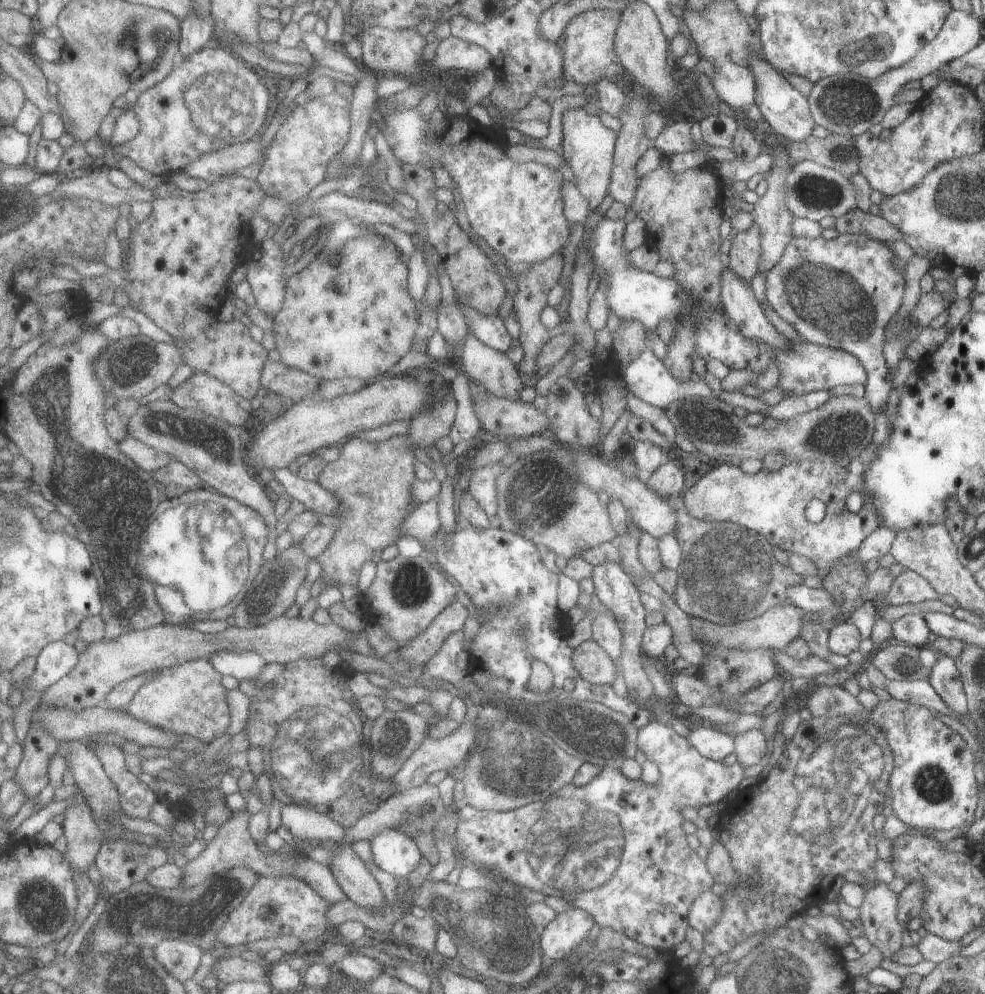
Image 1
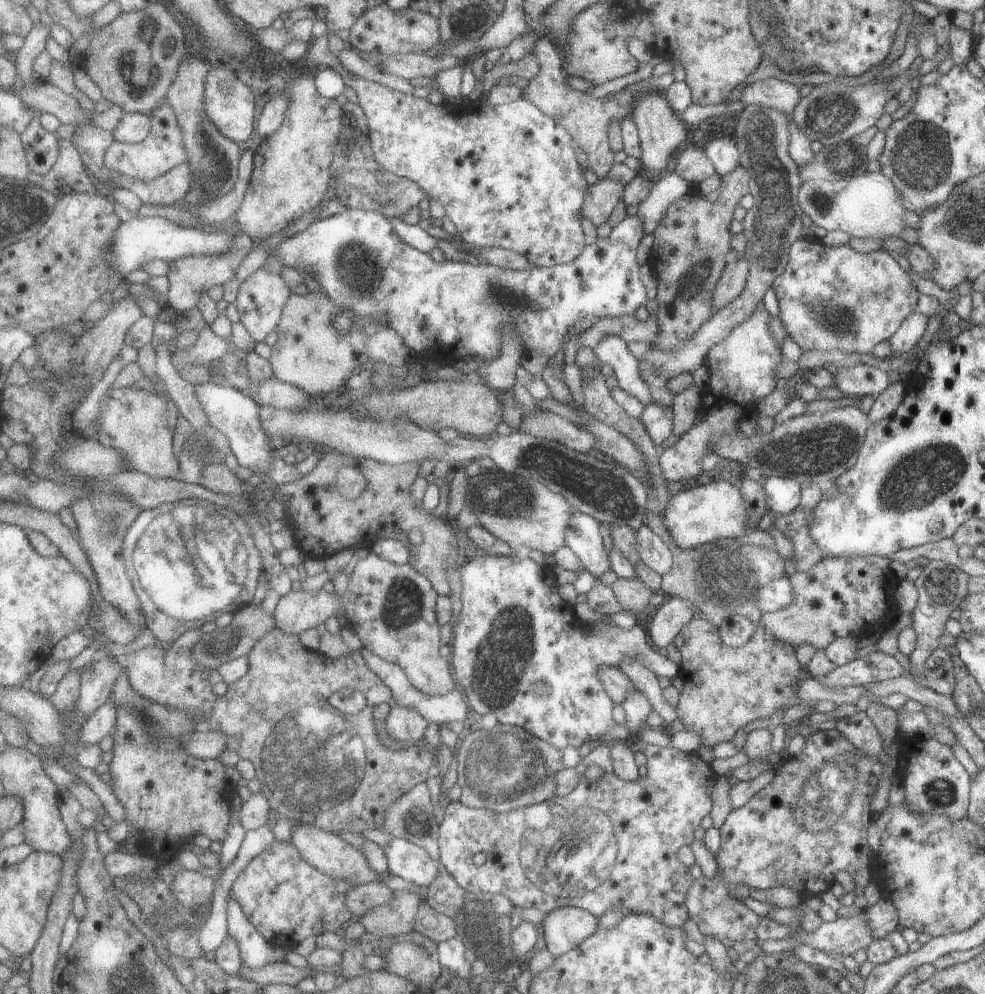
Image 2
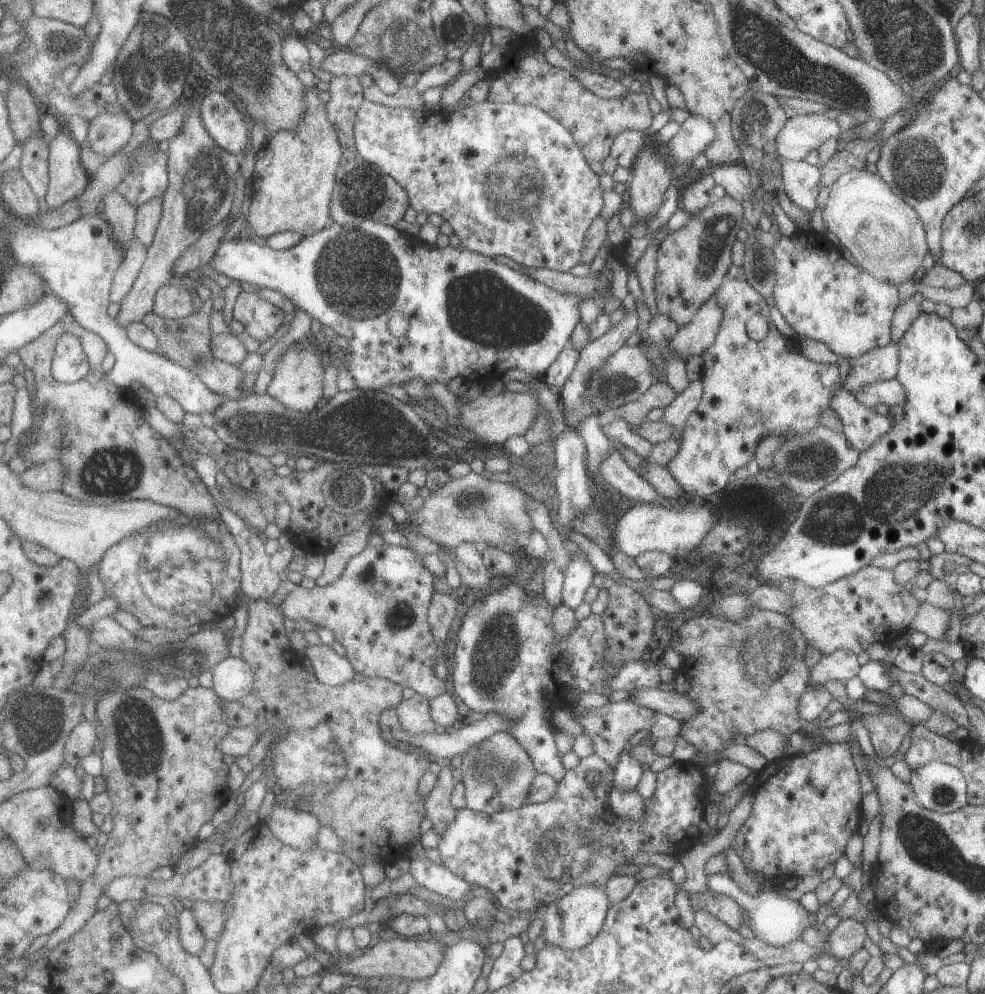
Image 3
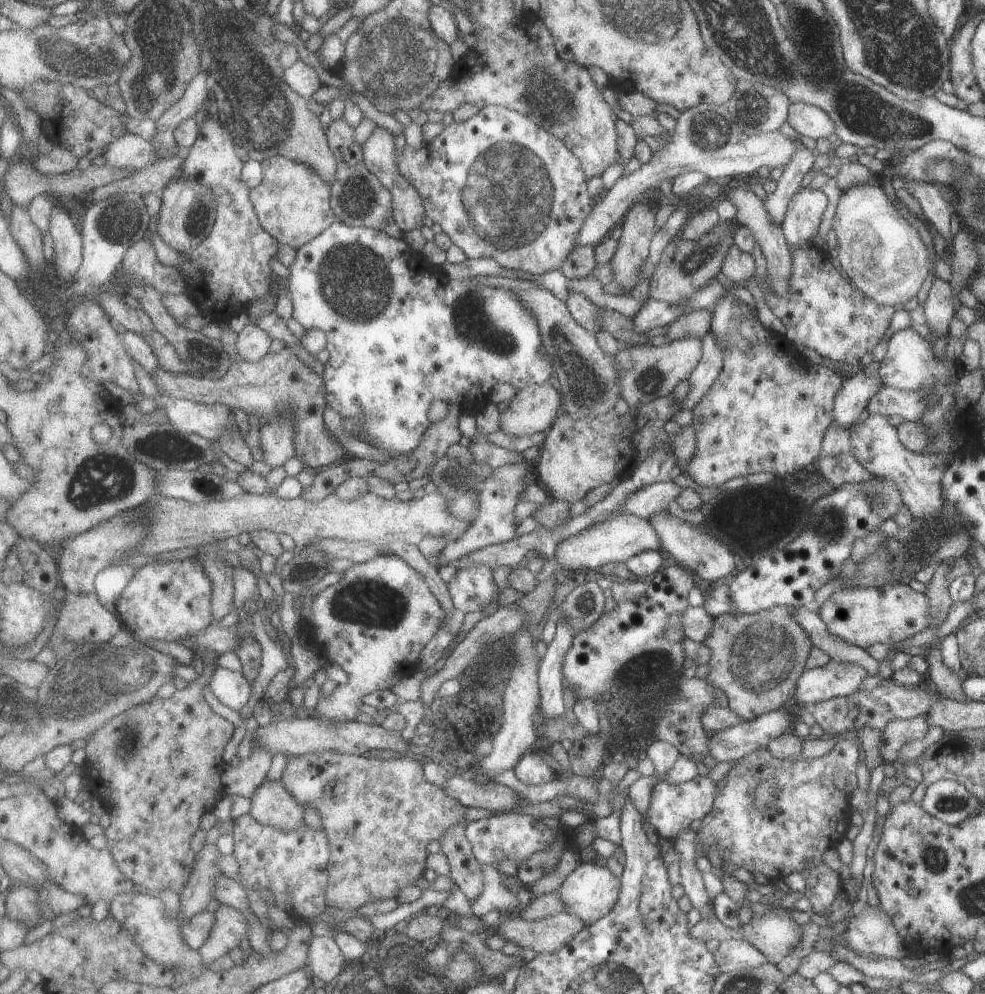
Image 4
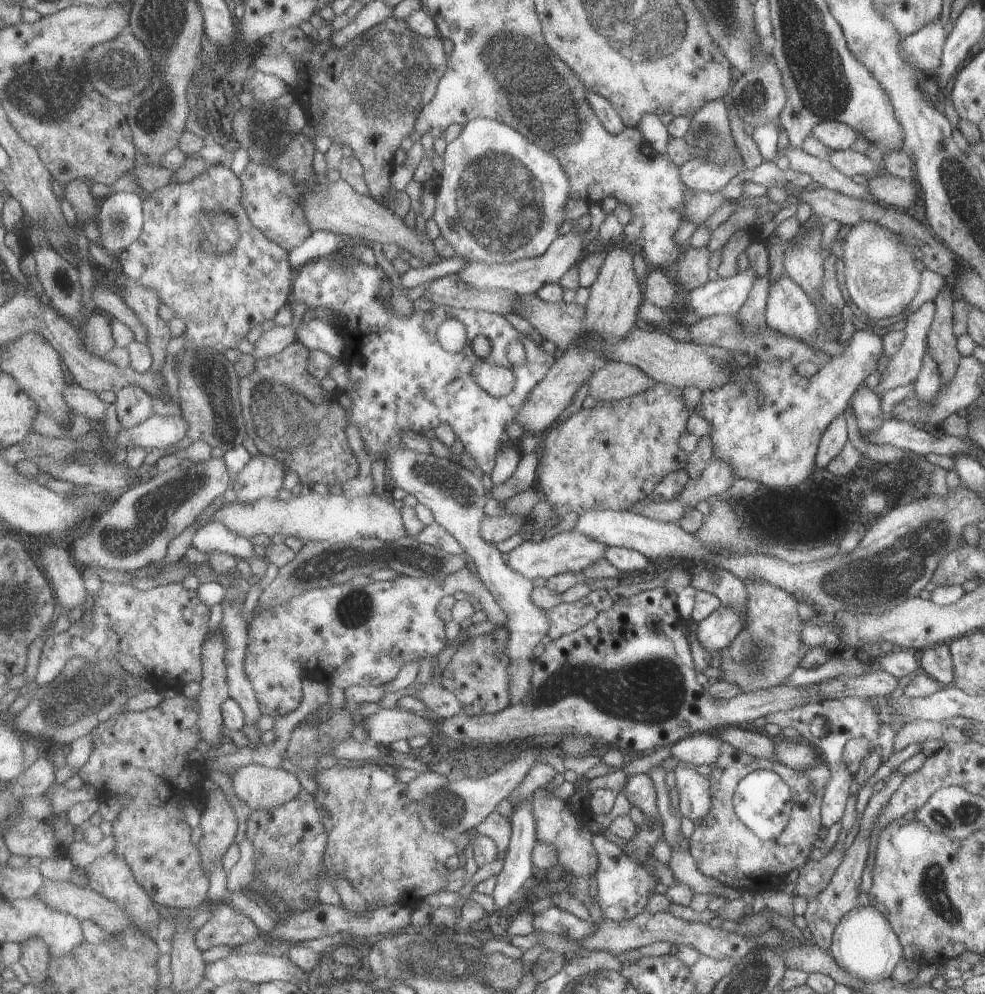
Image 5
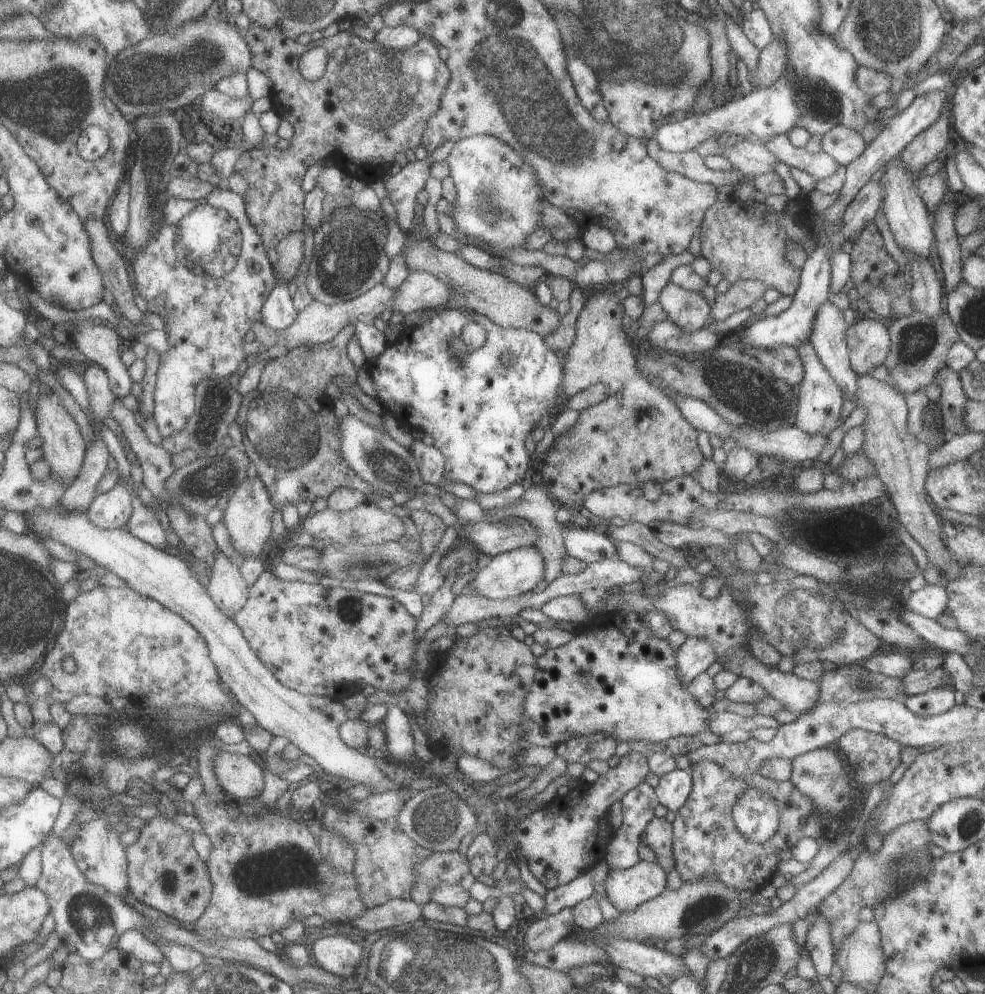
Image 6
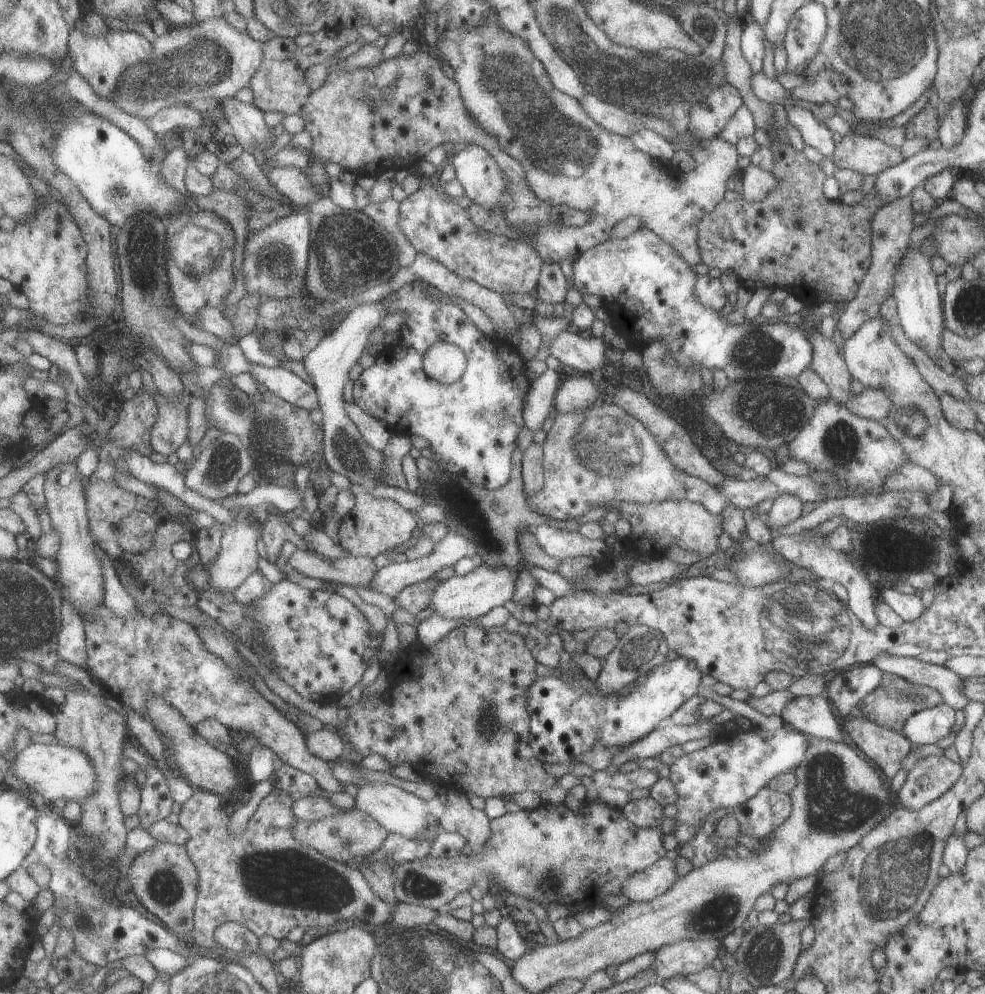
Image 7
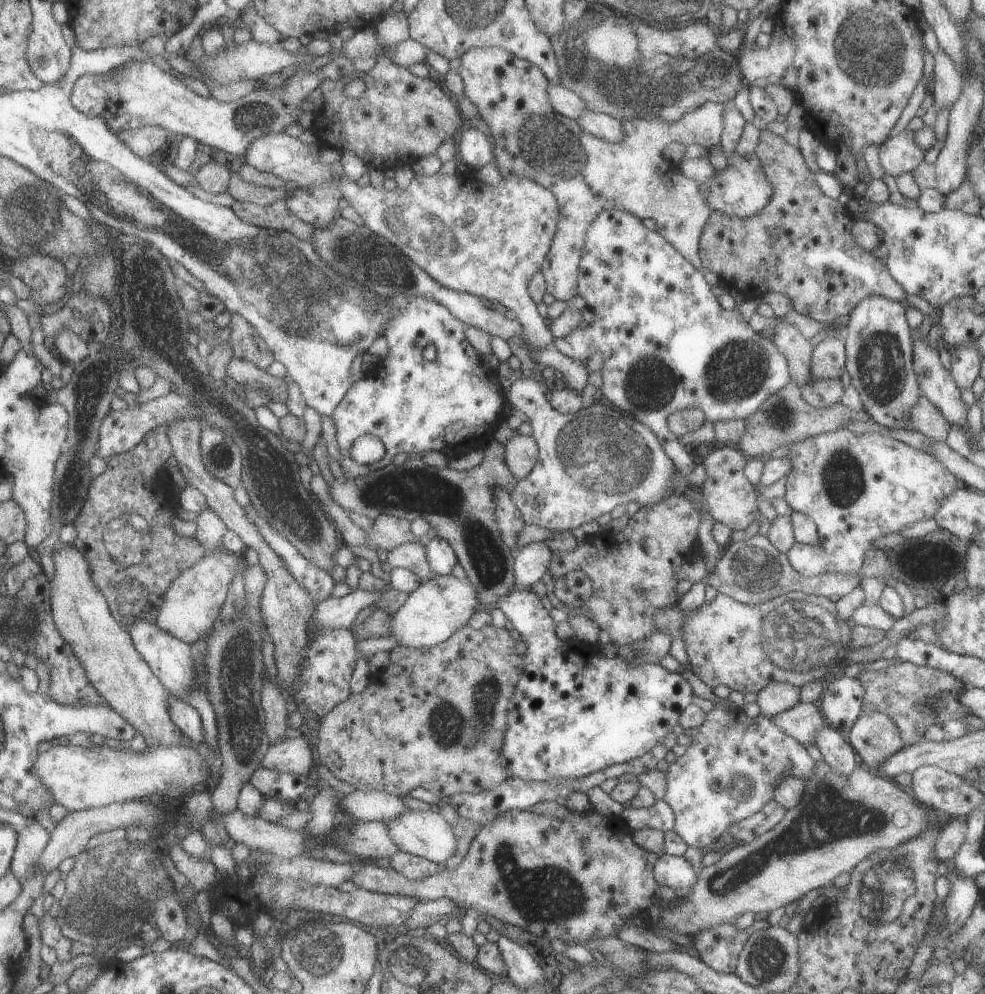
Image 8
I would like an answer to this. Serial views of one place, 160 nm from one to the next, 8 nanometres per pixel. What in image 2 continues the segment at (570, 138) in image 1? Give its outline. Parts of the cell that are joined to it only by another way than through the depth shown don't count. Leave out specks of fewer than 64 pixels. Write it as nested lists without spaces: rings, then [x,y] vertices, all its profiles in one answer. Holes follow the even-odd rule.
[[[542,37],[534,47],[534,56],[540,66],[540,72],[530,80],[528,86],[522,90],[523,99],[528,99],[531,104],[541,109],[547,116],[553,117],[561,126],[564,126],[573,142],[582,150],[585,164],[594,171],[599,179],[604,179],[608,172],[618,162],[618,154],[612,152],[608,142],[608,124],[613,121],[622,122],[630,116],[630,110],[636,104],[636,93],[620,92],[612,98],[593,99],[590,95],[574,90],[569,84],[570,75],[562,66],[562,52],[546,38]],[[604,112],[614,112],[614,116],[604,116]]]

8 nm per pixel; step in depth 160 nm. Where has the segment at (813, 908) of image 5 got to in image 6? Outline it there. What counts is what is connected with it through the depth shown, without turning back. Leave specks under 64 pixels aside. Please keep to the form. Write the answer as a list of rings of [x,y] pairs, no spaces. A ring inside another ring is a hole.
[[[818,915],[816,922],[809,926],[805,947],[812,960],[818,978],[830,978],[835,970],[835,954],[830,936],[830,924],[824,916]]]

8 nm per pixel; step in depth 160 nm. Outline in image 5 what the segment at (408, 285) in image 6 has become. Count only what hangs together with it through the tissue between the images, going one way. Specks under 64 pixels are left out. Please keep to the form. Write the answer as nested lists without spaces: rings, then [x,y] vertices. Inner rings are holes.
[[[564,231],[563,236],[554,240],[552,247],[545,253],[545,256],[533,257],[530,259],[520,259],[518,261],[507,264],[494,264],[486,266],[481,263],[468,263],[459,272],[458,282],[466,284],[468,288],[482,292],[482,290],[510,290],[516,294],[526,295],[535,294],[544,284],[559,283],[560,278],[572,267],[578,264],[580,259],[588,252],[584,248],[584,238],[587,232]]]

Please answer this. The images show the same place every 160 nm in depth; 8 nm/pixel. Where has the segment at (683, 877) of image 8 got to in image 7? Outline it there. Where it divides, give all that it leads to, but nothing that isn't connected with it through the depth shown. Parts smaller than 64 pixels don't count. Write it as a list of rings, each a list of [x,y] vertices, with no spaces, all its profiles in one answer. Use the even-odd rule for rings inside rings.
[[[671,855],[664,856],[626,879],[621,884],[621,894],[630,901],[643,903],[664,894],[678,877]]]

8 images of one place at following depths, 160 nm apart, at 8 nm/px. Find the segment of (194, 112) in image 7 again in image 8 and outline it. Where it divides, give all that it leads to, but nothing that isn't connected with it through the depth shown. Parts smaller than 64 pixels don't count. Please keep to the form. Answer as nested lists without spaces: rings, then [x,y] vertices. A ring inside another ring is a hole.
[[[148,125],[139,129],[130,129],[121,132],[121,137],[126,140],[132,149],[140,156],[154,158],[150,154],[158,152],[162,146],[168,144],[170,132],[158,125]]]

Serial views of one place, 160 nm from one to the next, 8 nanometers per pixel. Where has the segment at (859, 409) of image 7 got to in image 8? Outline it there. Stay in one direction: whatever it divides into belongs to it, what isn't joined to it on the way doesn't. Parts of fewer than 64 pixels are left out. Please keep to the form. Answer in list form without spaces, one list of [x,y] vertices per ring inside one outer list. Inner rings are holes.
[[[788,381],[788,384],[756,407],[752,420],[752,423],[747,426],[748,429],[745,430],[745,439],[740,442],[740,447],[750,457],[764,458],[780,446],[791,446],[797,439],[807,439],[820,433],[835,431],[852,421],[868,422],[872,418],[865,410],[851,410],[841,402],[826,408],[810,406],[802,398],[800,385],[797,382]]]

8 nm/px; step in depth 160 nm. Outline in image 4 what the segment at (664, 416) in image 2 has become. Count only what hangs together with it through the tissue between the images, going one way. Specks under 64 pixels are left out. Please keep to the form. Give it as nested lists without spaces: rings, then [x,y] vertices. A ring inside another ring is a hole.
[[[707,332],[702,338],[702,358],[692,375],[690,376],[690,384],[692,384],[692,392],[682,404],[682,409],[692,409],[700,398],[710,390],[710,386],[714,380],[718,378],[722,366],[724,366],[724,356],[722,356],[722,346],[718,346],[716,338]]]

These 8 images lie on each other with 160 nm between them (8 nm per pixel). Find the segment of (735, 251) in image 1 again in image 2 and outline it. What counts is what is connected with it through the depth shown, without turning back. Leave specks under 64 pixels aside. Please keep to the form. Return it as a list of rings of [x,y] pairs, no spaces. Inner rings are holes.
[[[742,256],[738,262],[728,263],[710,298],[712,317],[724,306],[734,302],[746,288],[748,277],[748,260]]]

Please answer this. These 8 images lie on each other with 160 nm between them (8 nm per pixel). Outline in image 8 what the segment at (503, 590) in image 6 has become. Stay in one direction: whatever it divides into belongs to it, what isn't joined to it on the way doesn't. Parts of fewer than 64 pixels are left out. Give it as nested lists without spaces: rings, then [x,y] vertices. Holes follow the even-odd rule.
[[[438,575],[421,584],[392,615],[389,622],[389,632],[386,636],[393,636],[398,639],[398,645],[407,649],[423,649],[438,644],[454,634],[460,627],[463,627],[475,613],[474,607],[480,604],[480,599],[473,584],[466,579],[457,579],[454,575]]]

